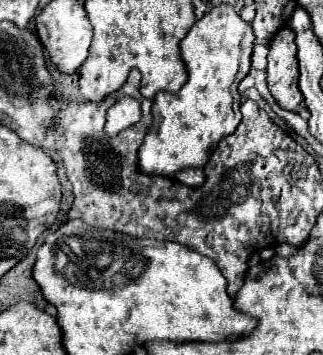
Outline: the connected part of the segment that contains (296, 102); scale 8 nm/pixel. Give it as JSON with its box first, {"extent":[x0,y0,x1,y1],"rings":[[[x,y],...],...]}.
{"extent":[267,27,303,111],"rings":[[[283,27],[269,47],[269,65],[267,65],[267,87],[275,101],[287,111],[303,111],[303,95],[299,91],[299,65],[297,65],[297,47],[295,31]]]}

